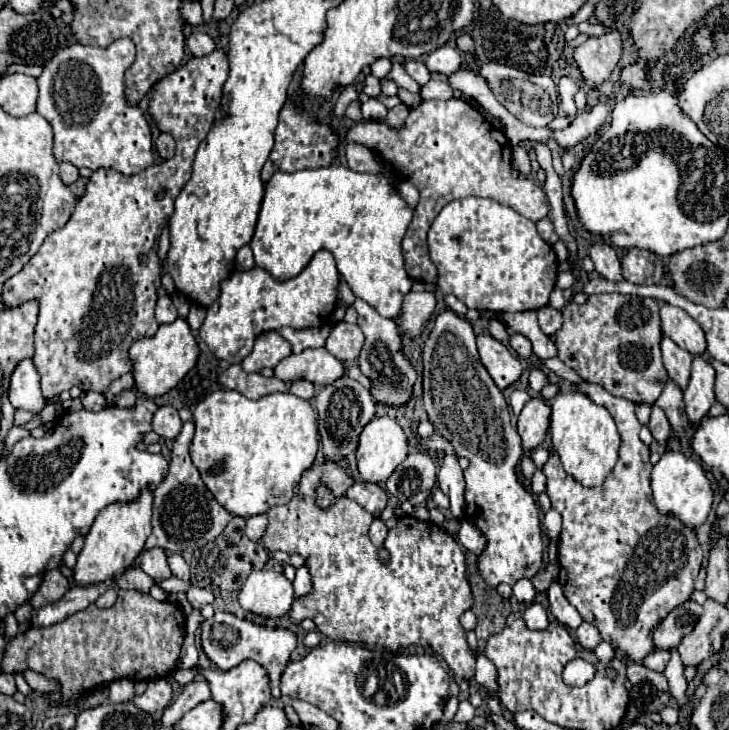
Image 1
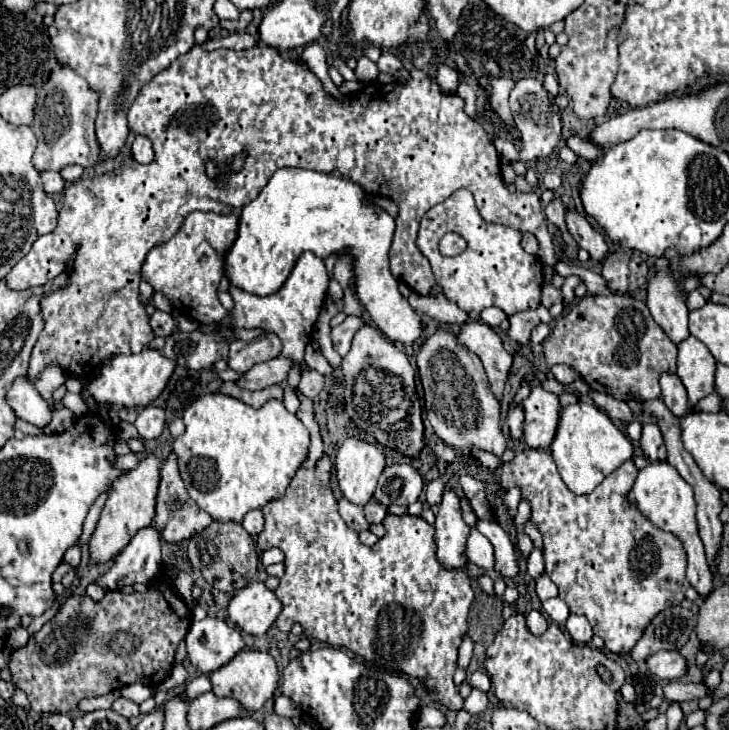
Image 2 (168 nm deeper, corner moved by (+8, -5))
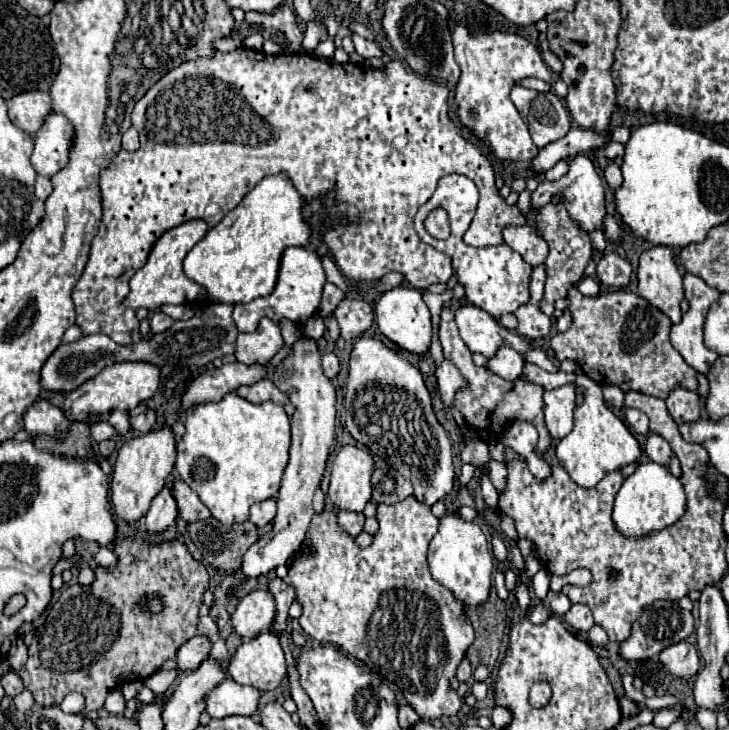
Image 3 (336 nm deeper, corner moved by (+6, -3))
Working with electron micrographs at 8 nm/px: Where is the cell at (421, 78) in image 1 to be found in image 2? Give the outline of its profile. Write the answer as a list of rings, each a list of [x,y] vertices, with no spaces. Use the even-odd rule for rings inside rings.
[[[383,51],[381,57],[379,57],[379,61],[377,61],[377,67],[379,67],[379,71],[383,71],[383,73],[395,73],[395,71],[401,69],[403,65],[401,65],[401,61],[399,61],[393,53]]]

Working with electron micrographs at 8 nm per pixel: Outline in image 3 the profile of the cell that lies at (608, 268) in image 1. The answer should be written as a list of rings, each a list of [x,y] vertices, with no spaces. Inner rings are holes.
[[[577,155],[569,161],[569,173],[563,175],[559,181],[543,181],[531,195],[533,207],[539,207],[539,195],[547,197],[559,197],[563,201],[567,213],[571,219],[587,233],[603,231],[603,217],[605,217],[605,195],[603,195],[603,183],[587,155]]]

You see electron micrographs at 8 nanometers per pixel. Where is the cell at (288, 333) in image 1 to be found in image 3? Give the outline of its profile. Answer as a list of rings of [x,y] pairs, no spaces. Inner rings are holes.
[[[187,221],[175,229],[169,229],[165,235],[159,237],[159,241],[153,245],[147,263],[133,275],[131,279],[131,293],[125,299],[125,305],[131,309],[139,309],[139,307],[147,307],[149,311],[159,309],[163,303],[173,303],[173,305],[193,305],[201,299],[207,297],[207,291],[191,281],[189,277],[185,277],[183,273],[183,257],[207,235],[209,227],[205,221]]]

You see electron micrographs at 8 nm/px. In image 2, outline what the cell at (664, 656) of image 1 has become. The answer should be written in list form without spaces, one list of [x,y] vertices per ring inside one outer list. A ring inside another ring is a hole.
[[[657,651],[647,659],[649,671],[667,681],[681,679],[687,673],[687,659],[679,651]]]

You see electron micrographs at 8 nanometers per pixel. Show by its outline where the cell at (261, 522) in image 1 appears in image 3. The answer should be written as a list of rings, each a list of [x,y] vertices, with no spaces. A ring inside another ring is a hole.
[[[275,499],[253,503],[251,505],[251,511],[249,511],[249,521],[261,529],[261,527],[265,527],[265,525],[269,525],[273,521],[275,513],[277,513]]]

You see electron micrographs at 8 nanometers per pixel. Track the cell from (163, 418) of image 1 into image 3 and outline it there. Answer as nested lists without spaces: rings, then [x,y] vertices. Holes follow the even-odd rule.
[[[147,409],[145,413],[131,419],[131,427],[137,429],[139,433],[149,433],[155,427],[155,423],[157,423],[157,415],[153,409]]]

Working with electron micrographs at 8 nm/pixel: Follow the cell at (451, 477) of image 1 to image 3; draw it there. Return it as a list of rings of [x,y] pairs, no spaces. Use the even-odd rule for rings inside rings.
[[[451,507],[447,515],[439,519],[439,531],[431,539],[427,559],[433,579],[451,589],[453,595],[467,607],[487,601],[493,573],[493,555],[489,555],[489,543],[479,525],[473,521],[465,521],[455,507]]]

